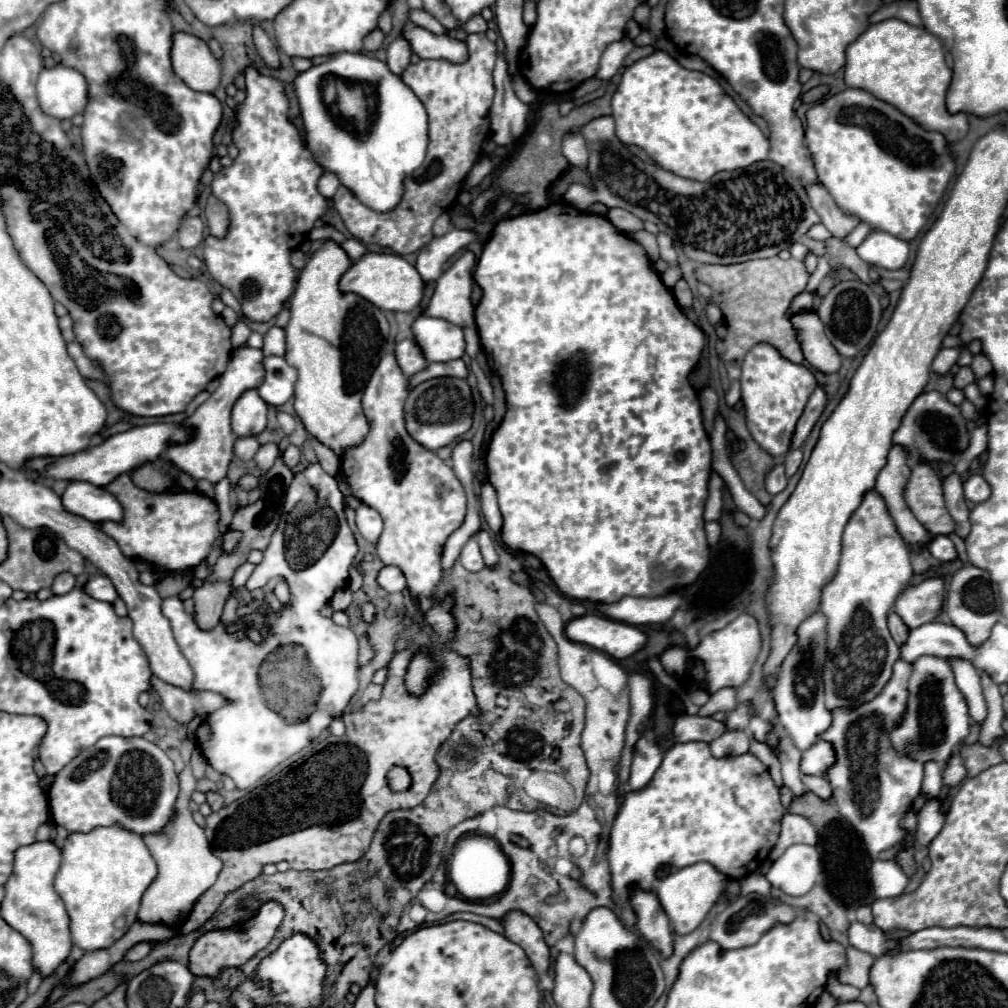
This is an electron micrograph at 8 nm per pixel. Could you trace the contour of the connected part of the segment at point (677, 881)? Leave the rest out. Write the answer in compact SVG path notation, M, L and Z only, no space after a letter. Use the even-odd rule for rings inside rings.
M699 862L693 866L681 868L681 870L669 874L667 878L663 878L657 888L657 896L659 896L663 910L667 912L669 920L671 920L673 932L675 934L693 932L703 922L703 918L713 908L713 904L719 900L719 896L729 886L729 882L731 880L727 876L723 876L723 872L719 872L713 864L707 864L707 862Z

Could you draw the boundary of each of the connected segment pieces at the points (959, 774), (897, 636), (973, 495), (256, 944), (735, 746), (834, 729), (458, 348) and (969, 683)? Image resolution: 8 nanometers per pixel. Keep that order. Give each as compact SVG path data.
M953 752L945 764L945 770L943 770L943 782L947 786L955 786L959 784L961 780L965 778L965 766L963 766L963 760L959 756L959 752Z
M891 610L889 616L887 616L887 626L889 626L889 632L891 632L893 640L895 640L897 644L903 644L905 638L907 638L907 634L909 634L909 628L901 622L901 618L899 618L893 610Z
M971 474L965 482L963 482L963 492L965 492L965 498L979 504L979 502L985 502L991 494L991 488L989 484L983 480L983 476L979 474Z
M267 900L265 904L259 906L257 914L251 920L245 920L239 926L233 926L233 928L205 932L203 936L199 936L195 940L195 944L193 944L191 952L189 952L189 970L193 974L203 976L203 978L215 978L225 968L243 966L249 958L253 958L259 950L263 950L271 942L275 930L283 922L283 916L285 916L285 908L275 900Z
M727 730L723 736L711 742L711 754L715 758L723 756L737 756L749 752L751 734L747 730Z
M901 662L901 668L893 668L891 680L883 686L883 692L879 692L875 700L869 700L859 708L839 708L839 712L831 712L833 716L831 728L823 732L823 736L819 736L821 740L827 740L835 748L835 764L827 768L827 778L833 786L833 802L837 802L839 812L863 836L867 850L873 856L889 846L897 846L899 842L903 842L905 832L899 828L899 820L913 806L913 800L917 798L923 780L923 764L915 764L915 760L899 756L899 752L891 748L891 736L889 736L891 728L899 724L899 716L903 716L903 708L907 708L907 676L911 676L911 664Z
M419 316L413 322L411 332L415 336L415 344L423 348L423 356L427 356L429 362L455 360L465 352L461 326L455 326L447 320Z
M947 660L951 664L951 670L955 674L955 684L963 692L963 698L967 700L969 716L975 724L983 724L987 718L987 702L981 688L979 670L973 664L967 664L967 660Z

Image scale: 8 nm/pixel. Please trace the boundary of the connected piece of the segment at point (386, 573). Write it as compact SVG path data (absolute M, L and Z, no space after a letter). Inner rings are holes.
M383 566L377 574L377 584L385 592L401 592L405 590L405 576L397 566Z

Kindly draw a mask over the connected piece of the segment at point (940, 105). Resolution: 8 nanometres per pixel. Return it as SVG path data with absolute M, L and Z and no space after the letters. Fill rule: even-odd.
M889 18L879 24L869 26L849 48L847 48L847 60L845 60L845 84L849 88L861 88L871 92L875 98L899 108L905 116L911 116L921 128L933 130L933 132L943 132L947 136L947 144L957 144L965 134L967 134L967 114L959 114L959 128L957 118L951 116L945 108L945 92L947 84L951 80L951 70L945 64L945 50L943 44L937 36L929 34L921 26L911 26L899 18Z

